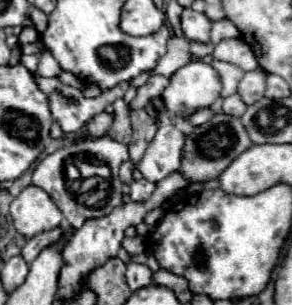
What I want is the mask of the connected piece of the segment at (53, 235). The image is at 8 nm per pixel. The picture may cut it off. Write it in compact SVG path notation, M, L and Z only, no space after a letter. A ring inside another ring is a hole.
M56 227L56 229L50 231L50 233L40 233L40 235L32 237L32 239L28 239L26 245L22 247L22 257L24 257L24 261L26 261L26 263L32 263L32 261L38 257L38 253L40 253L44 247L48 247L50 243L58 241L64 231L72 231L72 227L66 227L66 229L64 229L64 227Z

